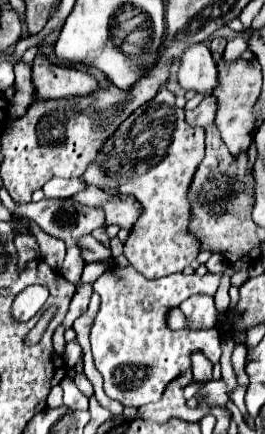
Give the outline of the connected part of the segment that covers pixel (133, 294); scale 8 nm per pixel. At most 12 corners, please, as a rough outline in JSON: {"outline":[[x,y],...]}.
{"outline":[[133,267],[93,283],[95,367],[107,397],[141,407],[221,337],[171,331],[169,309],[213,295],[223,275],[143,279]]}

